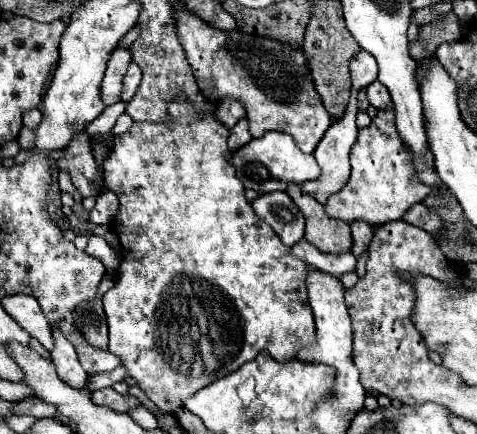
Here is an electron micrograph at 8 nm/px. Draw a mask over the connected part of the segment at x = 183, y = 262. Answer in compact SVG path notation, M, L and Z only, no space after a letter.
M180 94L178 100L172 100L168 104L168 118L170 118L168 124L166 122L134 122L128 132L112 140L110 156L104 160L104 184L120 200L120 208L114 218L114 230L122 244L122 254L120 254L122 262L116 272L116 284L104 294L104 312L106 312L106 320L110 328L110 352L120 358L128 376L136 380L138 388L162 412L174 414L178 408L184 406L182 400L206 388L208 384L216 382L218 378L224 378L236 372L244 362L254 360L258 352L262 350L268 350L268 354L278 362L294 360L300 348L312 346L316 342L316 332L314 332L314 318L308 306L306 284L304 284L308 266L302 260L296 260L290 254L290 248L280 244L280 238L272 232L272 228L268 228L268 224L264 224L264 220L260 220L250 210L250 204L244 198L244 186L236 178L236 170L232 168L226 156L230 154L226 146L230 130L224 128L224 124L216 120L214 112L198 114L198 110L192 108L192 104L188 104L184 94Z

